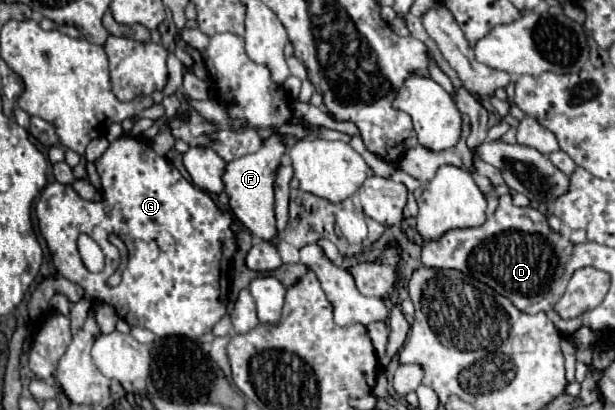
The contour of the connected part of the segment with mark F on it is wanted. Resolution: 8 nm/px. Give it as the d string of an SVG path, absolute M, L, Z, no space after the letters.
M275 134L263 142L263 146L257 150L257 154L249 154L249 156L229 162L225 176L223 176L225 192L229 196L229 208L231 208L233 216L245 228L249 228L249 232L253 236L257 236L273 246L279 244L275 214L273 214L273 180L275 180L277 168L281 164L283 152L285 152L285 144L281 142L281 136Z

